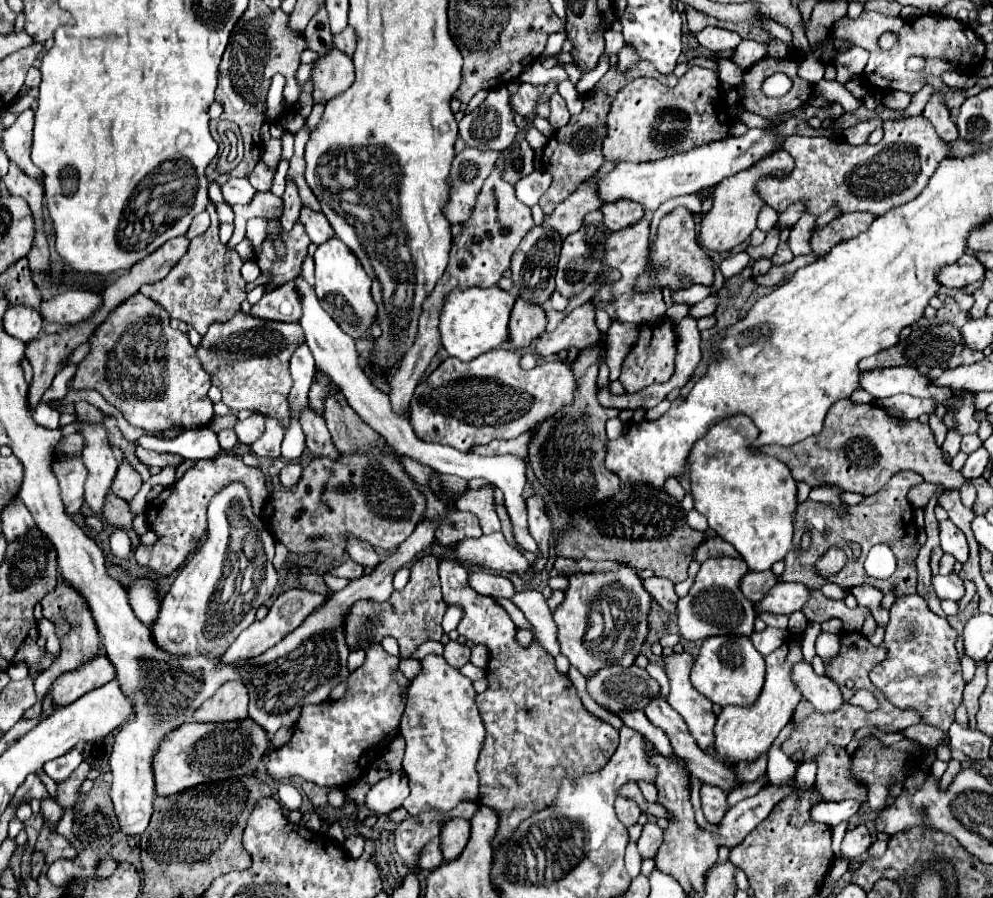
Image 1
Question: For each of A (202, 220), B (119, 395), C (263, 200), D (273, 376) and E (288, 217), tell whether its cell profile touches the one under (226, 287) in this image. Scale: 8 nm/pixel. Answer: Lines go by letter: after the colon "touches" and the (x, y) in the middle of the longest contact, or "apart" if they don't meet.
A: touches (207, 228)
B: touches (156, 302)
C: touches (228, 249)
D: touches (220, 322)
E: apart

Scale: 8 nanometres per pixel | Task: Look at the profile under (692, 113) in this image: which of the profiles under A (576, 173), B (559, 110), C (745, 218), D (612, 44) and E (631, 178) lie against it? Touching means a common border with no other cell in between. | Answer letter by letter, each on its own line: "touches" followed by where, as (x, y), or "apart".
A: touches (608, 113)
B: apart
C: apart
D: apart
E: touches (673, 154)

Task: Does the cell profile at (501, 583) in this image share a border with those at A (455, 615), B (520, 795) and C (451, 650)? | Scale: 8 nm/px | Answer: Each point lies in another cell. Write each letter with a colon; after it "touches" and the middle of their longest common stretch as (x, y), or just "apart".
A: apart
B: touches (473, 588)
C: apart

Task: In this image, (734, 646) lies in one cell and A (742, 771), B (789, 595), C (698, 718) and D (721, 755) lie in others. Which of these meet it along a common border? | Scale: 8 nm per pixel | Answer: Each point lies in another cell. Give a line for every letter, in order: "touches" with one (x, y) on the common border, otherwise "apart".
A: apart
B: apart
C: touches (693, 685)
D: touches (758, 695)

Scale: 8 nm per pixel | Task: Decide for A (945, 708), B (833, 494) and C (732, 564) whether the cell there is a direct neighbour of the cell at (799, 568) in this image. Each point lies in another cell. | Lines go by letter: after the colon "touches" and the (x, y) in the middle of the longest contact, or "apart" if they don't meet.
A: touches (906, 594)
B: touches (825, 502)
C: apart

